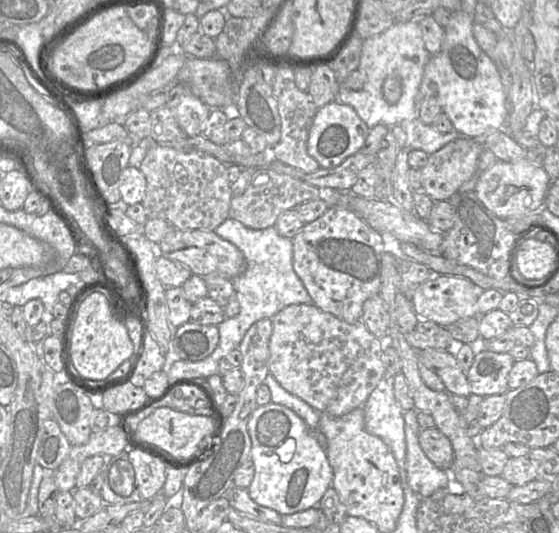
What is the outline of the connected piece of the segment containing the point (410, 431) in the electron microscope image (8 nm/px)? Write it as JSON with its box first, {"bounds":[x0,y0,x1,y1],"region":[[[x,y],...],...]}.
{"bounds":[404,410,452,498],"region":[[[417,410],[404,412],[406,441],[406,473],[411,489],[421,498],[428,498],[439,489],[449,487],[452,478],[449,471],[438,468],[423,452],[419,444],[421,428]]]}

